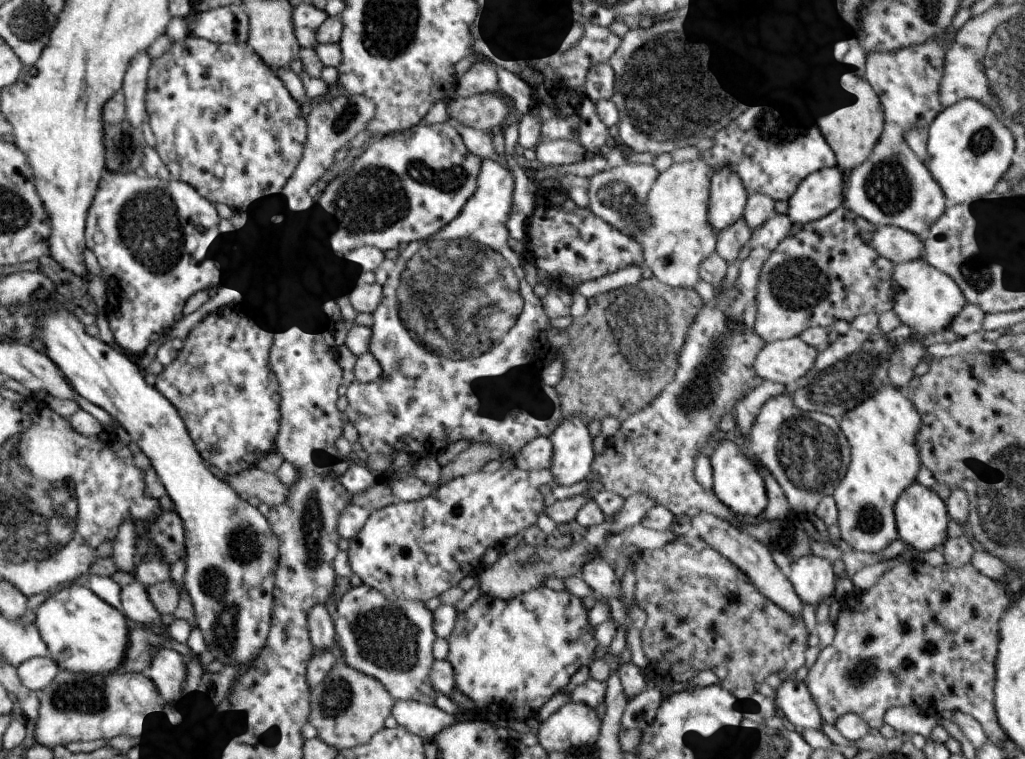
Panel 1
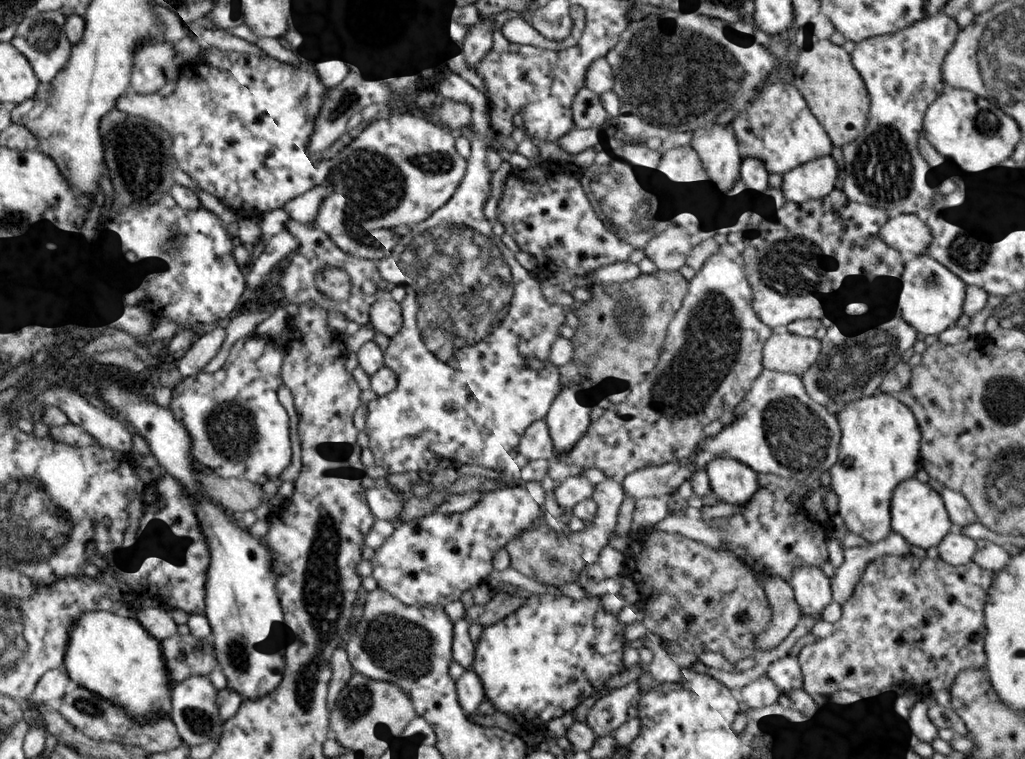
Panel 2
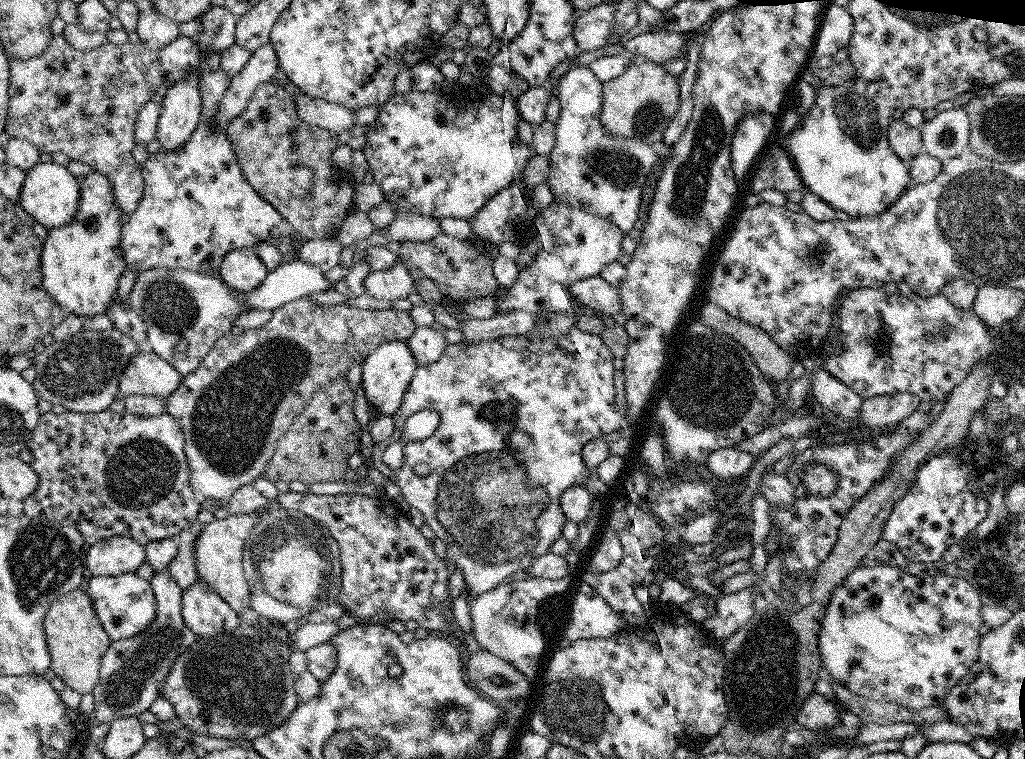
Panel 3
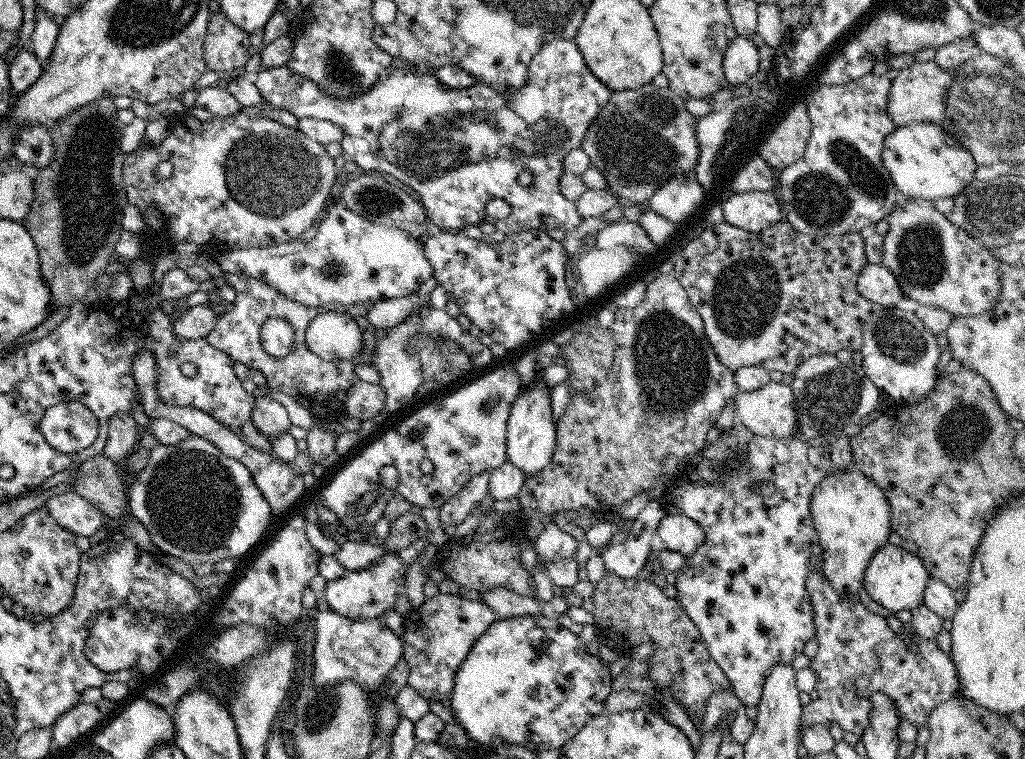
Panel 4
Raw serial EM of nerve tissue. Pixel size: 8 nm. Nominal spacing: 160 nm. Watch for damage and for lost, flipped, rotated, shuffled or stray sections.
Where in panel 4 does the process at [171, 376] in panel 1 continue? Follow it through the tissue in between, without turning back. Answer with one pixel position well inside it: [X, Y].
[199, 506]

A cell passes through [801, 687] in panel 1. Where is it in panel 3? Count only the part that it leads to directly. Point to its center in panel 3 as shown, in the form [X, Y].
[196, 205]

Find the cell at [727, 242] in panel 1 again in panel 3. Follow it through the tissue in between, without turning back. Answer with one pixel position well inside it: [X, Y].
[182, 569]

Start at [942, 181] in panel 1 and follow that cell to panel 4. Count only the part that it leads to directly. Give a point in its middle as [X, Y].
[927, 162]

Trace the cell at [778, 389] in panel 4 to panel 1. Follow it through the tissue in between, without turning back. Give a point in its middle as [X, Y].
[787, 361]

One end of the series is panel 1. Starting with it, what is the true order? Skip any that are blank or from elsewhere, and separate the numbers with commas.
1, 2, 3, 4

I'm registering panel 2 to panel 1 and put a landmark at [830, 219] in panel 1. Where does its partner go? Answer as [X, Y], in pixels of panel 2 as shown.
[820, 206]

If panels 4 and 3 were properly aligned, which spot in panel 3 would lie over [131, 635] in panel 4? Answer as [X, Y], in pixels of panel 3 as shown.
[790, 259]

